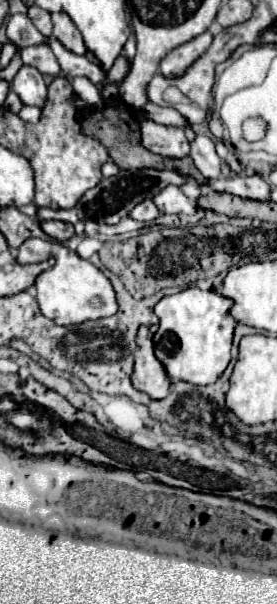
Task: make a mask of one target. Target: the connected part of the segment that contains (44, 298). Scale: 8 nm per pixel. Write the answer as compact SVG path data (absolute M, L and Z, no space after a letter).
M27 239L19 247L17 263L23 261L39 263L39 261L47 261L49 257L55 259L55 265L39 273L39 277L35 279L35 289L37 289L35 299L45 317L49 317L55 325L75 325L89 319L111 317L117 313L117 301L115 301L115 291L111 287L111 281L93 263L81 259L75 251L67 249L65 245L57 241Z

